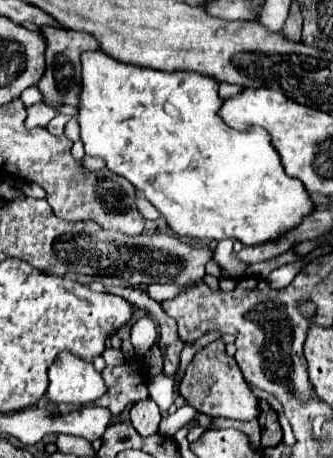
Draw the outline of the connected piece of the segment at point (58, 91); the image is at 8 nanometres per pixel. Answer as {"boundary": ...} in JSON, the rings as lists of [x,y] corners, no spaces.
{"boundary":[[[44,27],[42,33],[44,33],[46,43],[48,43],[48,47],[46,47],[46,73],[44,73],[42,81],[38,83],[42,99],[52,109],[58,109],[60,105],[70,105],[70,107],[78,109],[78,89],[82,89],[80,55],[84,51],[96,51],[96,49],[100,49],[100,45],[90,33],[84,33],[84,31]]]}

